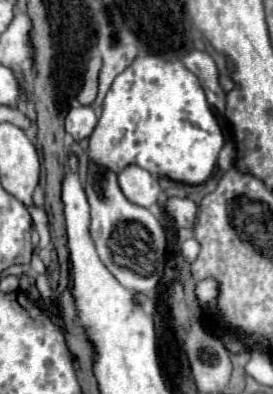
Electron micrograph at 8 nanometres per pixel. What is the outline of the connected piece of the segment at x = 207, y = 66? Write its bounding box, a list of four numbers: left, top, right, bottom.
[183,50,225,114]

